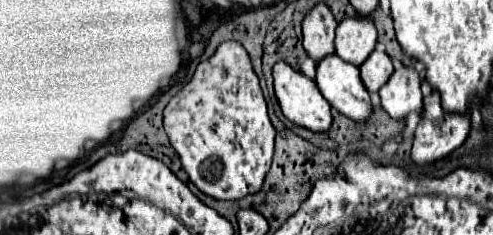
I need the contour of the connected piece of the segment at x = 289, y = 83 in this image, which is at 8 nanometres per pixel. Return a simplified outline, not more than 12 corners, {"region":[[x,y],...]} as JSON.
{"region":[[285,61],[273,65],[275,95],[291,123],[323,133],[331,105],[317,83]]}

